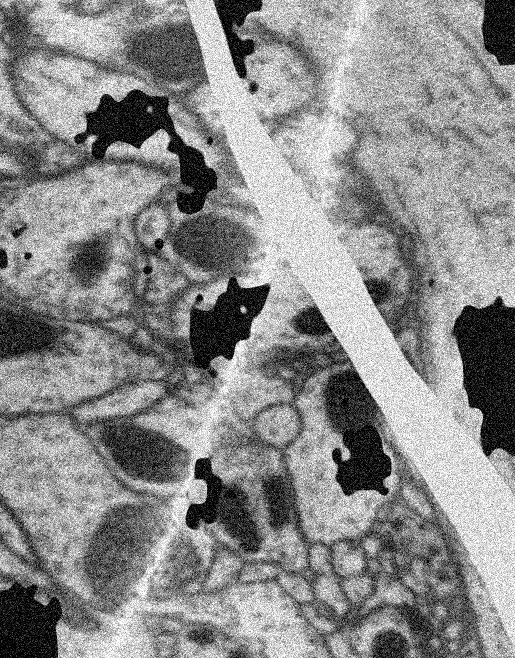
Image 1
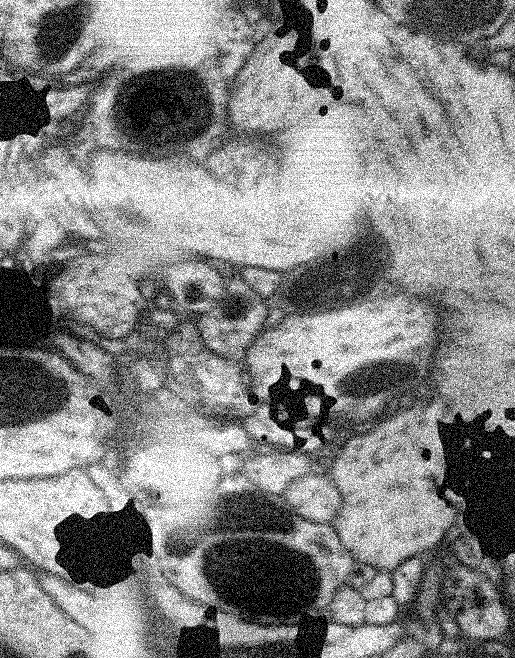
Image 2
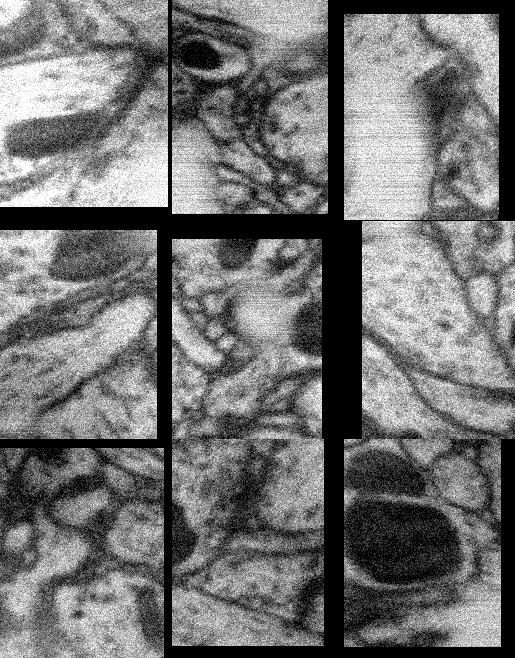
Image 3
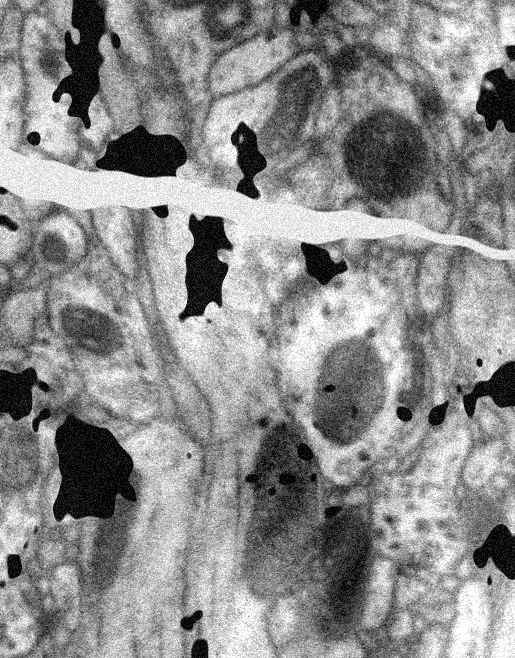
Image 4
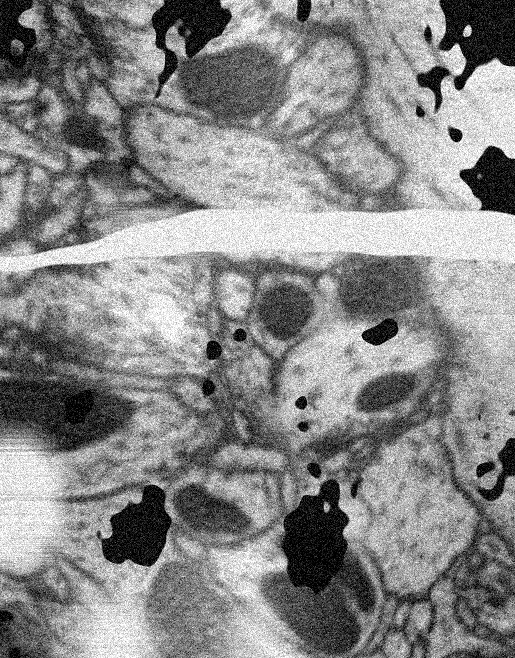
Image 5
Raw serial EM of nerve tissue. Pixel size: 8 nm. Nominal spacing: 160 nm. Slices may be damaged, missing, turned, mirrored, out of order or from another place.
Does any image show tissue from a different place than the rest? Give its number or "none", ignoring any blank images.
4

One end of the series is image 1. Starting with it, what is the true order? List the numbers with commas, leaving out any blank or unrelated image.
1, 5, 2, 3

